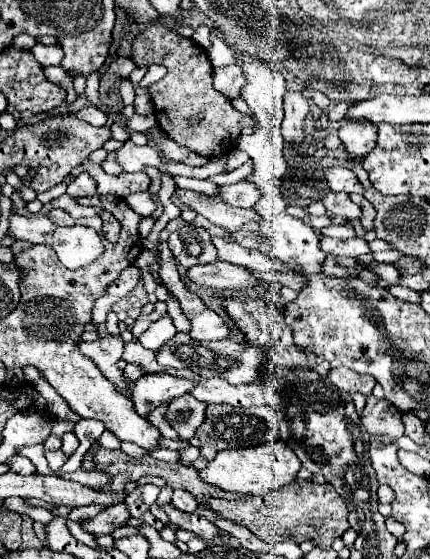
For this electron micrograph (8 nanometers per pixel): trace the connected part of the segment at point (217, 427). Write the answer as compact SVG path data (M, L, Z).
M208 404L208 414L204 424L196 430L196 438L200 440L200 456L194 460L194 468L200 470L208 466L208 462L216 456L220 450L230 450L230 448L250 448L250 446L260 446L266 442L278 440L278 430L270 428L264 418L258 416L256 408L234 408L228 404Z

